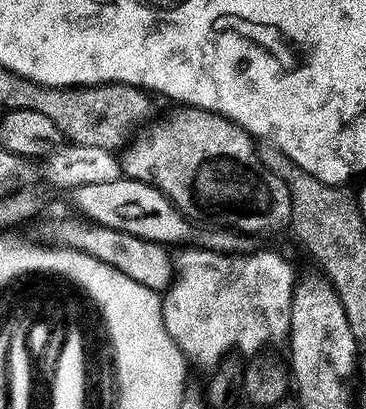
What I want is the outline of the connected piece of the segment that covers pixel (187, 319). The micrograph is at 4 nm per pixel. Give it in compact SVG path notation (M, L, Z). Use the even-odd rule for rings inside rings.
M203 245L192 246L175 252L174 278L162 295L164 324L185 360L208 373L233 353L252 357L271 343L283 344L290 329L292 289L298 282L298 275L292 272L291 265L272 251L256 249L251 253L221 253L210 251Z

